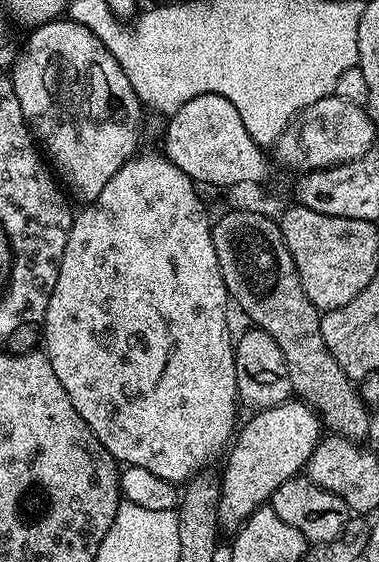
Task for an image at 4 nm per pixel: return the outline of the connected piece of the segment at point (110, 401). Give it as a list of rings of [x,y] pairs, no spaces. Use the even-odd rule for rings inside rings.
[[[144,152],[128,160],[117,171],[115,178],[111,178],[111,182],[103,186],[103,194],[99,194],[97,200],[84,205],[80,209],[82,212],[78,211],[74,215],[73,225],[67,234],[67,246],[63,246],[63,262],[59,262],[59,278],[51,294],[51,302],[47,302],[43,351],[51,362],[51,370],[55,370],[59,382],[63,382],[63,390],[67,390],[71,406],[79,410],[79,418],[83,418],[83,422],[91,426],[95,438],[103,442],[114,460],[125,466],[143,466],[143,470],[151,470],[151,474],[159,474],[159,478],[181,486],[202,471],[208,465],[205,464],[208,460],[215,459],[217,455],[220,457],[234,439],[235,429],[239,424],[239,397],[233,353],[235,336],[234,333],[229,333],[231,301],[223,282],[223,274],[219,270],[219,258],[215,254],[213,224],[200,194],[197,193],[198,185],[190,176],[183,174],[179,166],[172,164],[168,156]]]

